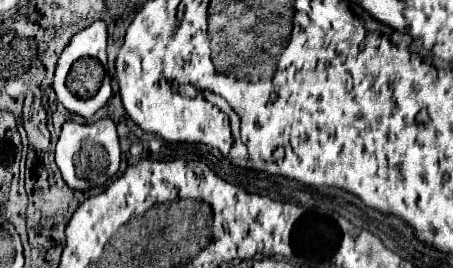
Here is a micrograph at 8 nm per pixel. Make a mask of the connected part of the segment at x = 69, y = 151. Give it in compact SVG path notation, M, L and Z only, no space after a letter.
M100 119L94 125L64 123L54 149L56 165L62 173L66 185L74 191L94 191L100 189L110 177L116 175L120 167L120 145L116 135L116 125L112 119Z

